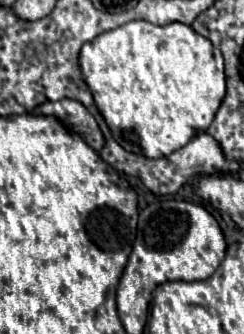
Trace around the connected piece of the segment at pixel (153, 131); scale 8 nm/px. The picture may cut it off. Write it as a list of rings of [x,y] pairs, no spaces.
[[[132,20],[124,26],[104,32],[82,46],[80,68],[86,84],[92,90],[98,110],[112,130],[114,140],[128,152],[142,154],[146,158],[168,156],[170,152],[186,146],[198,132],[208,130],[226,94],[221,52],[212,46],[208,38],[196,34],[182,22],[156,26],[146,20]]]

